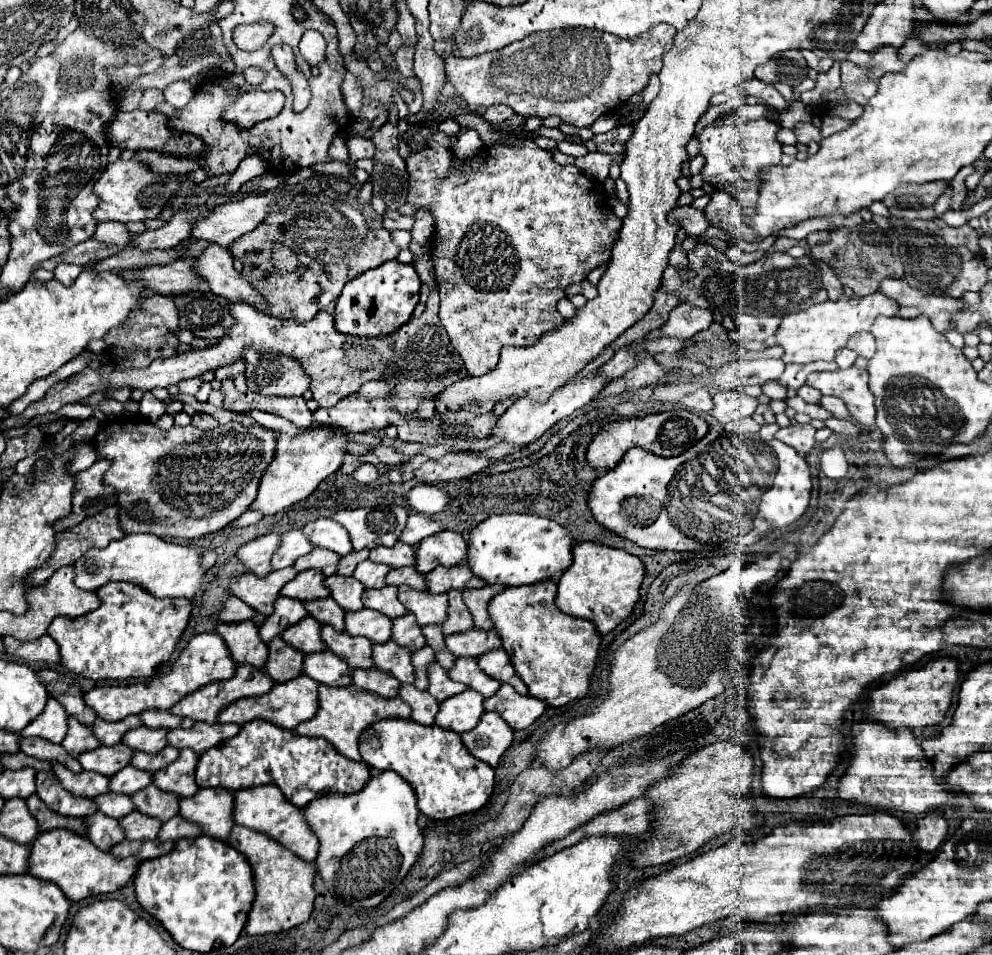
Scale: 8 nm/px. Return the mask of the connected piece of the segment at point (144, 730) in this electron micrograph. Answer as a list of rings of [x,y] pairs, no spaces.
[[[140,726],[136,730],[130,730],[122,742],[126,746],[130,746],[132,750],[142,750],[148,754],[156,754],[162,748],[168,746],[168,738],[166,738],[168,730],[164,728],[148,728],[148,726]]]

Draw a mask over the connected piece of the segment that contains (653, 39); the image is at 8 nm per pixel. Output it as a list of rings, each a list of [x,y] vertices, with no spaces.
[[[656,24],[634,40],[616,38],[600,30],[550,30],[544,34],[530,34],[520,42],[504,46],[504,50],[494,50],[474,58],[446,56],[446,72],[448,80],[456,86],[460,98],[468,104],[470,110],[478,106],[488,108],[492,104],[506,104],[524,118],[544,120],[548,116],[560,116],[562,122],[582,128],[592,126],[598,116],[610,114],[612,110],[626,104],[630,96],[640,94],[648,86],[648,78],[660,72],[662,54],[672,48],[674,36],[676,30],[672,30],[668,24]]]

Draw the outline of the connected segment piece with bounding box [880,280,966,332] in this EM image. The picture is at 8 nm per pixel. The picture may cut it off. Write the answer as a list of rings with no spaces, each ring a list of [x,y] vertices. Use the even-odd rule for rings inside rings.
[[[884,280],[880,284],[880,292],[884,292],[888,298],[896,300],[900,306],[902,318],[916,318],[916,316],[928,316],[930,322],[938,332],[952,330],[952,314],[964,310],[964,300],[954,300],[948,296],[936,296],[936,294],[924,294],[918,288],[912,288],[906,280]]]

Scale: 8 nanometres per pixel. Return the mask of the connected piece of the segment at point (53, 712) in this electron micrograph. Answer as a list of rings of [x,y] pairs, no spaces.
[[[48,698],[48,704],[42,710],[42,714],[36,720],[32,720],[20,732],[20,736],[40,736],[44,740],[60,744],[64,740],[66,726],[68,726],[68,714],[66,714],[64,706],[60,706],[60,702],[56,702],[56,698]]]

